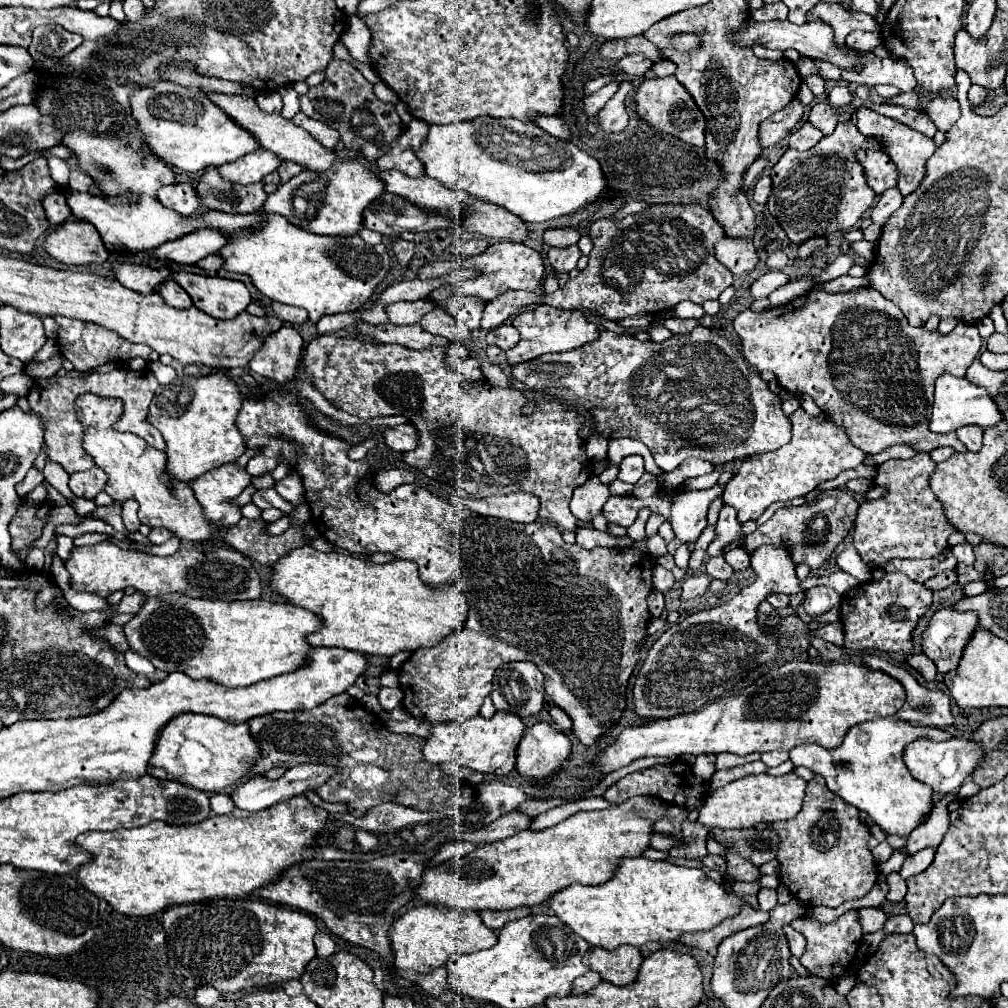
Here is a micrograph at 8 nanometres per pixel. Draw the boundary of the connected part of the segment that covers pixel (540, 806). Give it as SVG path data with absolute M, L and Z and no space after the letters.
M553 798L553 800L541 800L541 802L539 800L529 800L529 804L523 804L519 810L529 814L529 816L537 816L537 814L543 814L543 812L547 812L555 806L565 804L565 802L567 802L565 798Z

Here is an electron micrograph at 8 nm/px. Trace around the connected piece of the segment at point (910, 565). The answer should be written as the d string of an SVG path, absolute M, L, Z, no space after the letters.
M943 552L941 556L927 558L927 560L889 560L891 564L885 566L885 572L903 572L915 582L925 582L943 570L953 570L957 560L951 552Z

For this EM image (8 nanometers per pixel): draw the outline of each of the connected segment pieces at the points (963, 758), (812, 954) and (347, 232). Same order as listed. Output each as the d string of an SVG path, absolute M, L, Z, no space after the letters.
M949 738L945 742L933 742L933 740L915 740L913 744L907 746L903 760L909 768L909 772L929 784L935 792L943 792L943 794L955 794L959 790L959 786L965 782L967 776L971 776L975 772L975 768L979 768L985 762L985 750L981 748L979 742L967 740L967 738Z
M855 910L845 912L837 922L827 924L827 926L821 926L815 920L807 920L805 916L803 918L795 918L791 922L791 928L795 928L797 932L801 932L807 938L807 950L801 956L801 964L807 970L811 970L813 974L817 974L821 978L827 978L827 980L833 980L833 978L837 978L837 976L847 972L849 960L857 952L859 940L863 938L863 932L861 932L861 926L859 926Z
M341 150L339 162L325 172L303 172L293 176L287 184L279 184L279 188L269 194L265 202L265 210L287 218L293 226L305 232L313 232L319 236L353 236L363 228L363 210L383 194L381 180L375 178L369 160L353 154L349 150Z

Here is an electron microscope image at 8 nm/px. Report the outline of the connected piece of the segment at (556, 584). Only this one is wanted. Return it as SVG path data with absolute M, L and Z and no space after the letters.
M279 390L279 392L267 392L265 396L243 396L243 406L241 406L241 412L237 416L237 430L239 434L245 438L245 444L247 448L251 450L257 450L257 454L249 460L247 464L247 472L249 476L263 476L267 472L273 472L275 466L281 464L287 464L291 472L295 472L301 482L303 482L303 488L305 488L305 500L307 504L311 506L311 524L317 528L317 532L329 540L335 548L341 548L341 550L349 550L351 554L373 554L373 552L391 552L395 554L397 558L401 560L413 560L417 566L419 566L419 576L421 580L431 586L431 588L441 588L441 586L447 586L447 584L457 584L463 594L467 596L467 602L469 602L469 618L465 622L465 626L459 630L459 632L453 632L449 636L445 636L445 640L441 640L437 646L433 648L419 648L417 652L411 654L411 658L401 666L399 670L399 682L401 682L401 690L405 692L405 698L403 698L403 706L405 710L419 718L419 720L425 720L429 724L435 724L435 722L465 722L469 720L471 716L477 716L479 714L479 708L483 704L483 698L491 692L491 678L493 678L493 672L505 664L505 662L513 661L526 661L531 660L539 666L539 670L545 674L545 692L547 696L559 706L563 708L571 720L573 720L573 734L583 742L583 744L593 744L601 732L605 732L609 726L613 726L623 708L625 708L625 688L627 688L627 680L639 660L637 656L637 650L639 650L639 644L643 640L643 636L647 634L647 622L649 622L649 610L647 610L647 596L649 592L653 590L651 586L651 570L653 570L653 564L651 564L651 558L645 554L635 554L631 548L623 548L623 550L609 550L609 548L595 548L595 550L583 550L583 548L577 548L577 544L569 546L563 542L561 538L561 532L559 528L555 528L553 524L537 524L537 522L531 522L531 524L517 524L517 522L507 522L507 520L497 520L497 518L485 518L485 516L479 516L471 510L467 510L465 506L453 506L449 502L449 498L441 498L433 492L429 492L427 488L421 488L419 484L403 484L395 490L391 490L389 494L387 492L379 492L373 484L373 478L375 474L379 472L379 464L375 460L351 460L349 458L349 450L351 450L351 444L347 440L341 440L337 436L331 436L327 432L323 432L321 428L315 426L315 422L311 420L309 412L299 404L297 396L293 396L291 392L285 392L285 390Z

